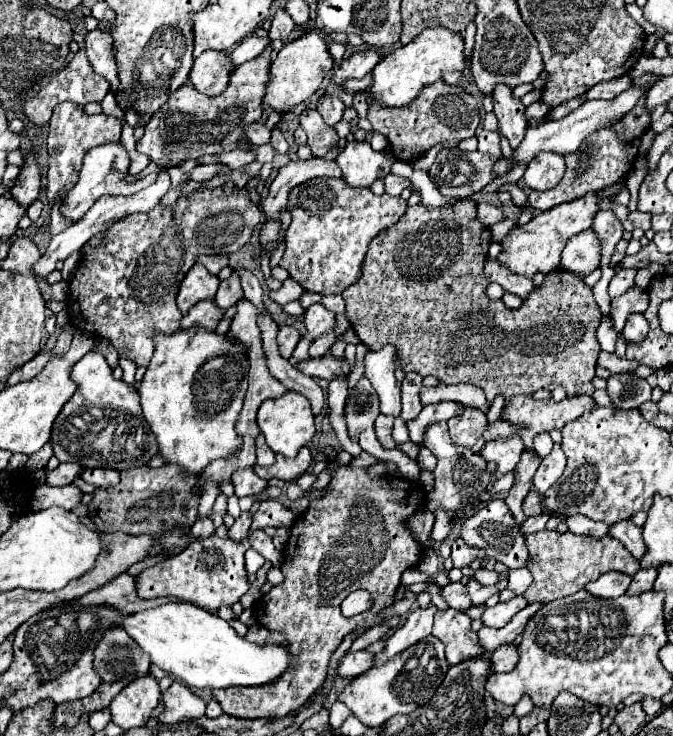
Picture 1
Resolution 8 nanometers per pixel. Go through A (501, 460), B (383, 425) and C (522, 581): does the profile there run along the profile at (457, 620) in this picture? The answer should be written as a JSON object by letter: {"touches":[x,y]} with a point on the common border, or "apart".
{"A":"apart","B":"apart","C":"apart"}

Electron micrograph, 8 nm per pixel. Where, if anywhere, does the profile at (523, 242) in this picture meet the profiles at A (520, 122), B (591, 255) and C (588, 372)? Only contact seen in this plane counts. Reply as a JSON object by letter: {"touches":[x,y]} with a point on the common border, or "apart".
{"A":"apart","B":{"touches":[566,243]},"C":{"touches":[551,270]}}

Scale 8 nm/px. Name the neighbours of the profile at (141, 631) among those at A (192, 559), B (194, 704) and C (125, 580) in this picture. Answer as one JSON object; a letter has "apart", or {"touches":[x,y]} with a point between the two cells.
{"A":{"touches":[195,603]},"B":{"touches":[181,682]},"C":{"touches":[154,606]}}

